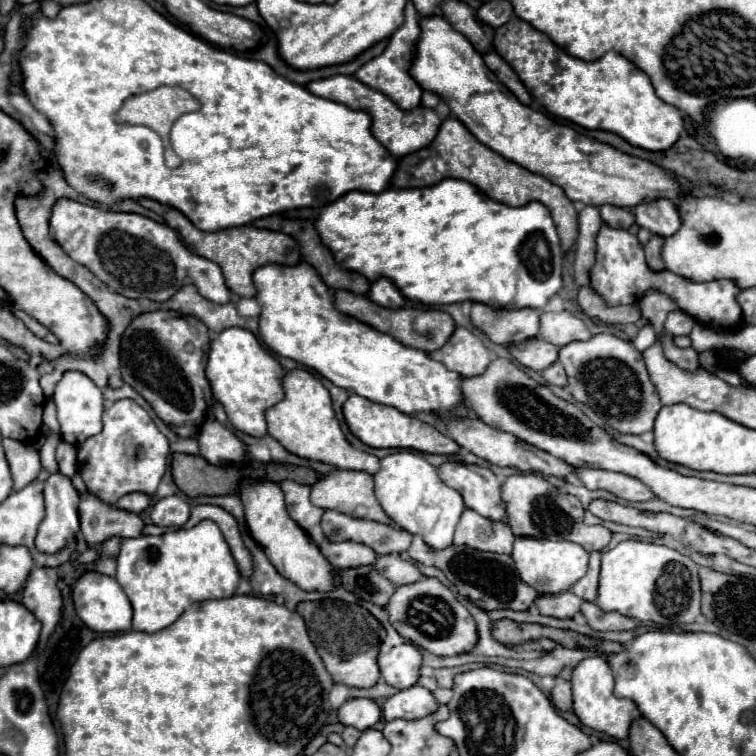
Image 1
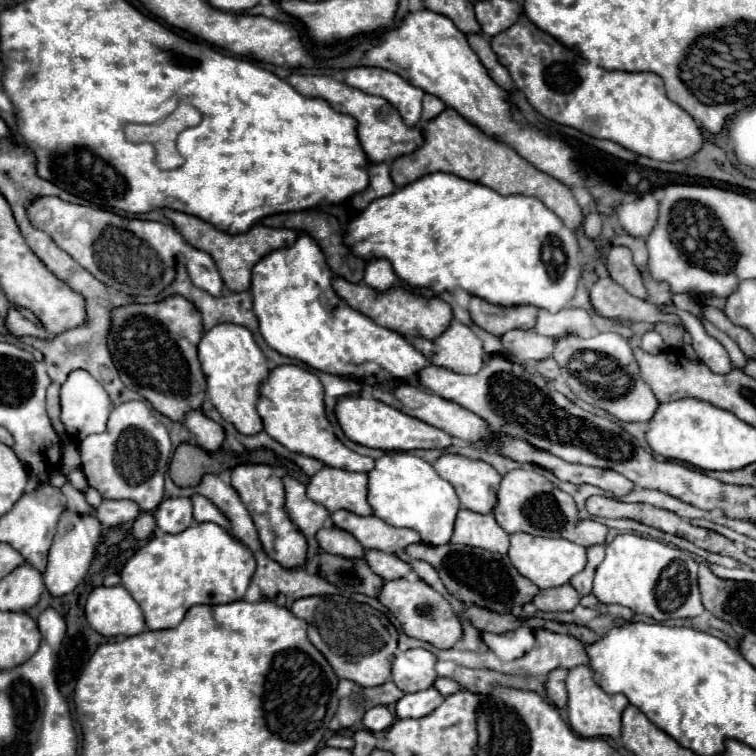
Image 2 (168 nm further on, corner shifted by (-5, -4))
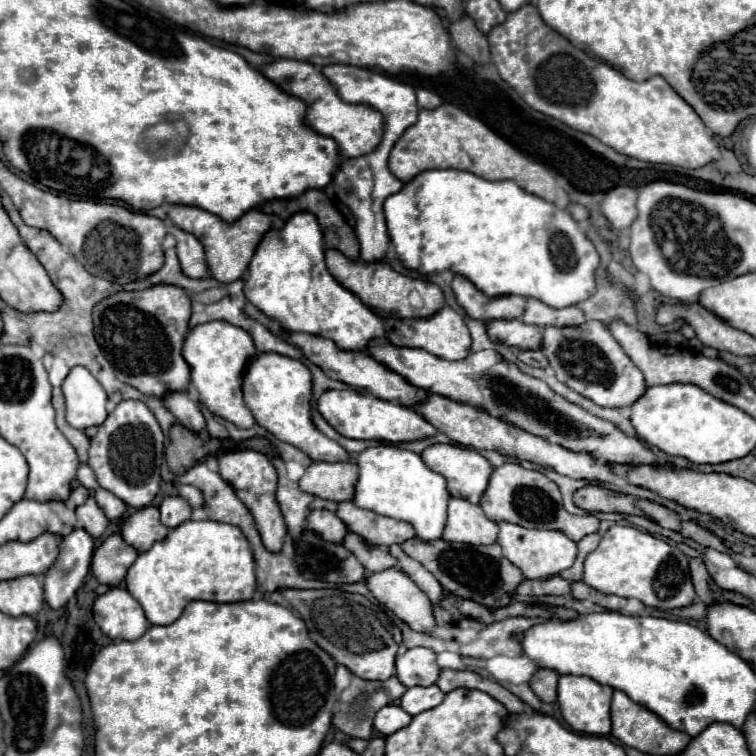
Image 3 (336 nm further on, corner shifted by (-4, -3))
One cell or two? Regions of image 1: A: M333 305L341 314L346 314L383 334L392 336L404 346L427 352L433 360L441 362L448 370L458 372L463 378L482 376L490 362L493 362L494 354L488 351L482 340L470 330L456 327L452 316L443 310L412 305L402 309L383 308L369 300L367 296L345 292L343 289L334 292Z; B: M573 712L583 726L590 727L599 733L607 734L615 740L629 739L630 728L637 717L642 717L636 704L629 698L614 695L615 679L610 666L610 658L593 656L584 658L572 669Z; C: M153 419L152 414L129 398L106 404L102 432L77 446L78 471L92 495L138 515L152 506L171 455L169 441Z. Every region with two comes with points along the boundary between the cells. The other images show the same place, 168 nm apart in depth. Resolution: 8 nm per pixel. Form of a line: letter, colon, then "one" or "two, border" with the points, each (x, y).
A: two, border (456, 327), (444, 345), (428, 354)
B: one
C: two, border (154, 498), (143, 491), (131, 491), (122, 495), (115, 503)

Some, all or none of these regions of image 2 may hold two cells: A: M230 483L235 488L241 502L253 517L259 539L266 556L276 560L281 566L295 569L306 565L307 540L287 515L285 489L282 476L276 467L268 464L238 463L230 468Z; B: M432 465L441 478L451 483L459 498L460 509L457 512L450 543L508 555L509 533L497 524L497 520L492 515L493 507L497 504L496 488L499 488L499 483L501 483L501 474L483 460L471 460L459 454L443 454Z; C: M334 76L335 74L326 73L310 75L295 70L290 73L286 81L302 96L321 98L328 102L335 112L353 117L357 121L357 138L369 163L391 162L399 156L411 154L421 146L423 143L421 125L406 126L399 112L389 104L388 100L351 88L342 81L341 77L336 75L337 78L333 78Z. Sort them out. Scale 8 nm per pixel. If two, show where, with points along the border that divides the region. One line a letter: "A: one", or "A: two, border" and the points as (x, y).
A: one
B: two, border (460, 509), (465, 508), (479, 513), (491, 513)
C: one

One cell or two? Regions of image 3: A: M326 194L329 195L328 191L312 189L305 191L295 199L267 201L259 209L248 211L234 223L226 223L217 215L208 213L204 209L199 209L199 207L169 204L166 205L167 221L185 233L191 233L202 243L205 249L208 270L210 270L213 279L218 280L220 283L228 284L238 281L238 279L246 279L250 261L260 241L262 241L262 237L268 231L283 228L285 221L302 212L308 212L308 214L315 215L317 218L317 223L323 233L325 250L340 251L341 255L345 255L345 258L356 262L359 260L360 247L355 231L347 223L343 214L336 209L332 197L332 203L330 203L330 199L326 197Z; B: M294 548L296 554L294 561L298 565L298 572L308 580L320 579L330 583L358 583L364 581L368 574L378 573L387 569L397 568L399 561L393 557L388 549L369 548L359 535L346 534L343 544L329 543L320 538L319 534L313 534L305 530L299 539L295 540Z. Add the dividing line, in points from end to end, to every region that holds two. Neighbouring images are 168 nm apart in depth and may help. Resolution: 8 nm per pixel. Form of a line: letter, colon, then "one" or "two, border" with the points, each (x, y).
A: two, border (258, 209), (276, 215), (284, 222)
B: two, border (342, 544), (356, 558), (368, 573)

